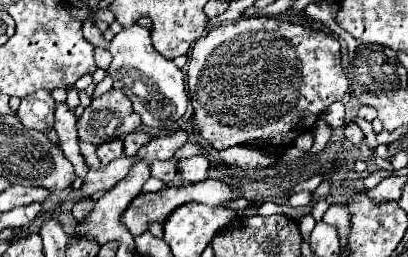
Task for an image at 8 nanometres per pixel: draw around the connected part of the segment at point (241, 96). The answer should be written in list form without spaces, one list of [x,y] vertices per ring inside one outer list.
[[[245,17],[207,31],[193,45],[187,71],[187,91],[195,109],[199,133],[215,149],[233,145],[291,145],[297,135],[315,127],[317,115],[325,107],[335,101],[349,101],[349,81],[341,69],[339,49],[341,45],[331,33],[311,25],[281,21],[277,17]]]

